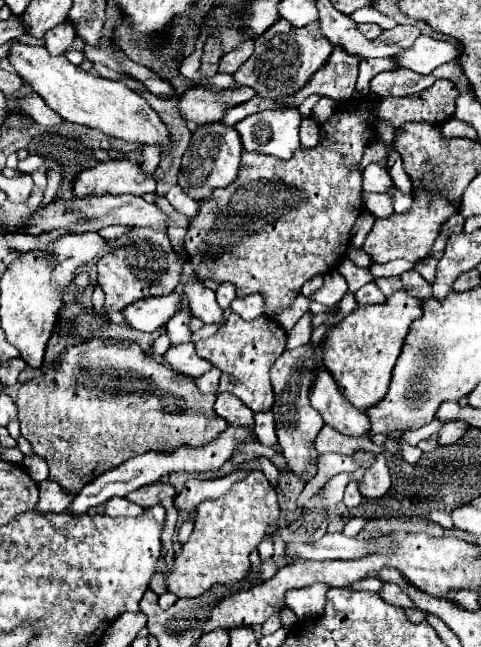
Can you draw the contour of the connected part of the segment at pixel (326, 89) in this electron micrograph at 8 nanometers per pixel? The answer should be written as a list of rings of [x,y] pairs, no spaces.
[[[334,50],[326,62],[326,66],[314,74],[314,80],[310,80],[294,98],[288,98],[286,104],[290,108],[296,104],[302,104],[310,94],[320,94],[328,96],[336,102],[350,100],[354,94],[354,82],[358,76],[358,62],[360,58],[346,56],[342,50]]]

